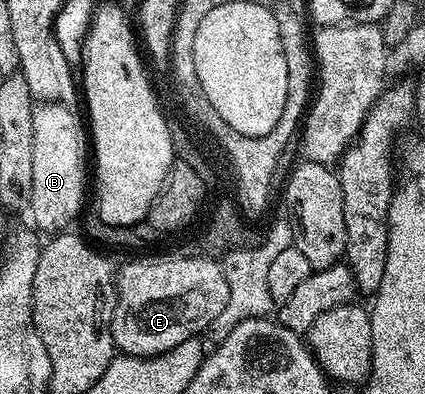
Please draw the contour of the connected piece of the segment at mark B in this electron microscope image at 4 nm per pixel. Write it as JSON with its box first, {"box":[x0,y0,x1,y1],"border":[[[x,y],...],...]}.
{"box":[28,102,87,234],"border":[[[44,102],[38,103],[33,109],[33,131],[32,141],[32,173],[31,173],[31,194],[29,195],[28,207],[33,208],[33,220],[42,228],[43,231],[49,232],[48,234],[57,234],[62,230],[70,227],[69,223],[76,218],[81,212],[81,203],[85,200],[85,152],[87,156],[87,128],[79,117],[73,113],[74,109],[65,104],[47,104]]]}

